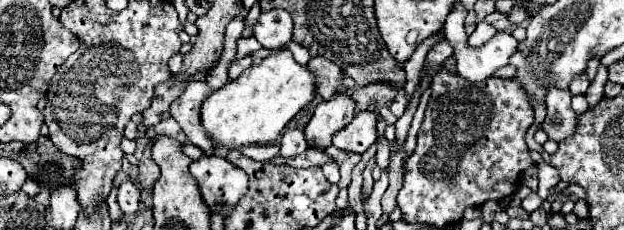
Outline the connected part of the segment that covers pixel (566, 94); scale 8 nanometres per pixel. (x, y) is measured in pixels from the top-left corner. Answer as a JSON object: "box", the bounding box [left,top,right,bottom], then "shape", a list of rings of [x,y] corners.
{"box":[542,87,578,143],"shape":[[[550,87],[546,95],[546,107],[548,113],[542,123],[542,129],[548,133],[548,137],[556,143],[572,137],[578,115],[570,107],[570,91]]]}

